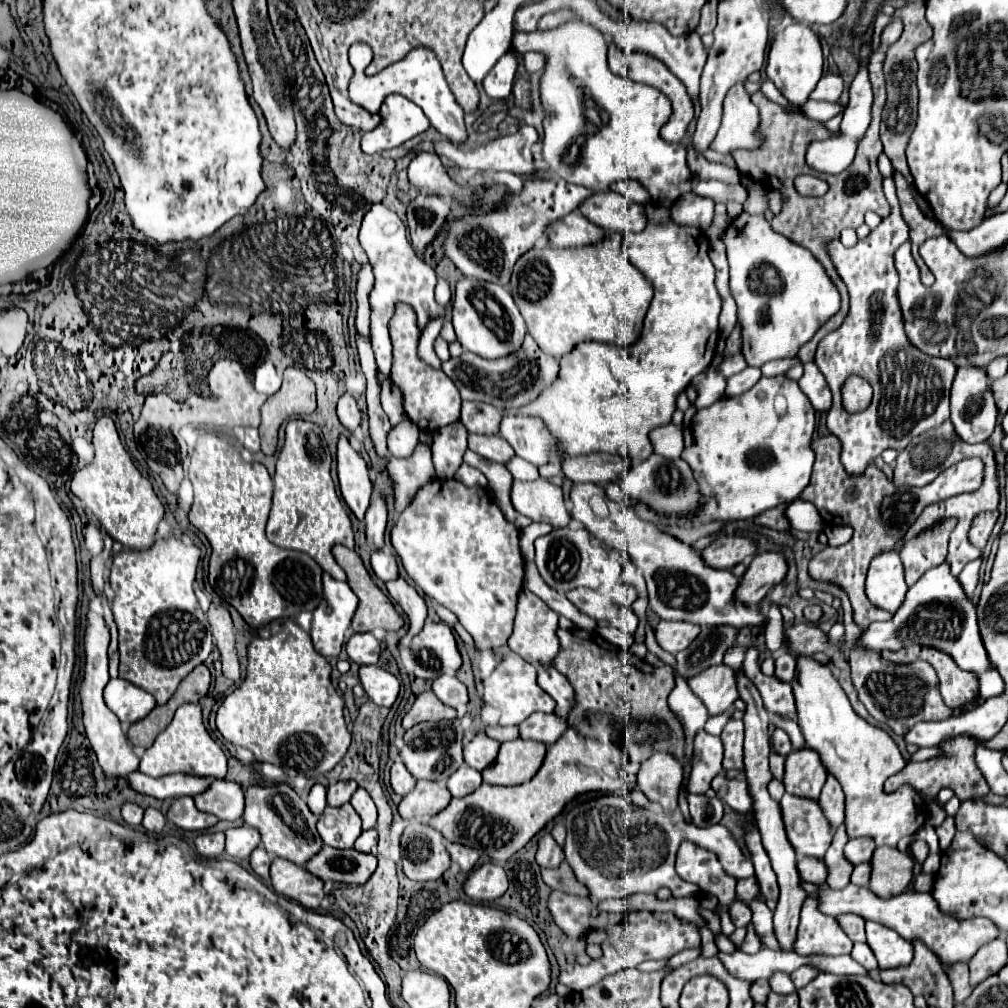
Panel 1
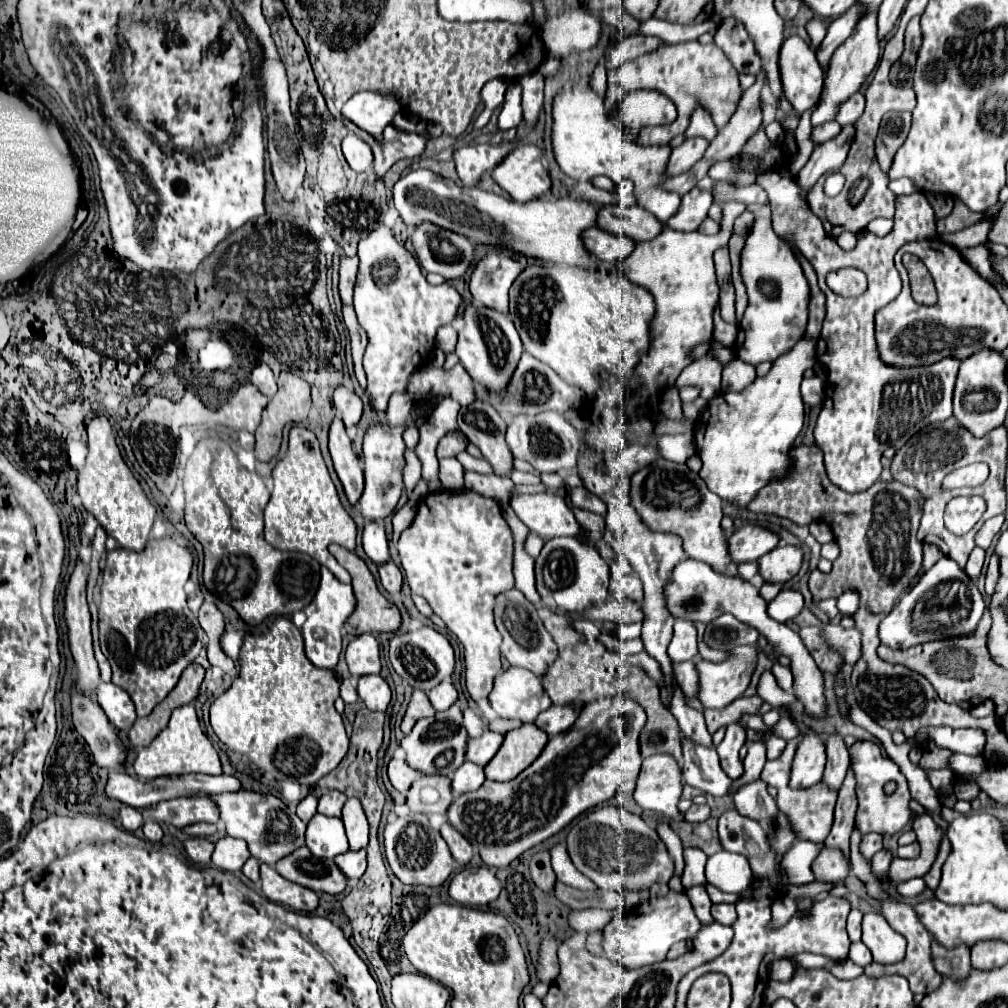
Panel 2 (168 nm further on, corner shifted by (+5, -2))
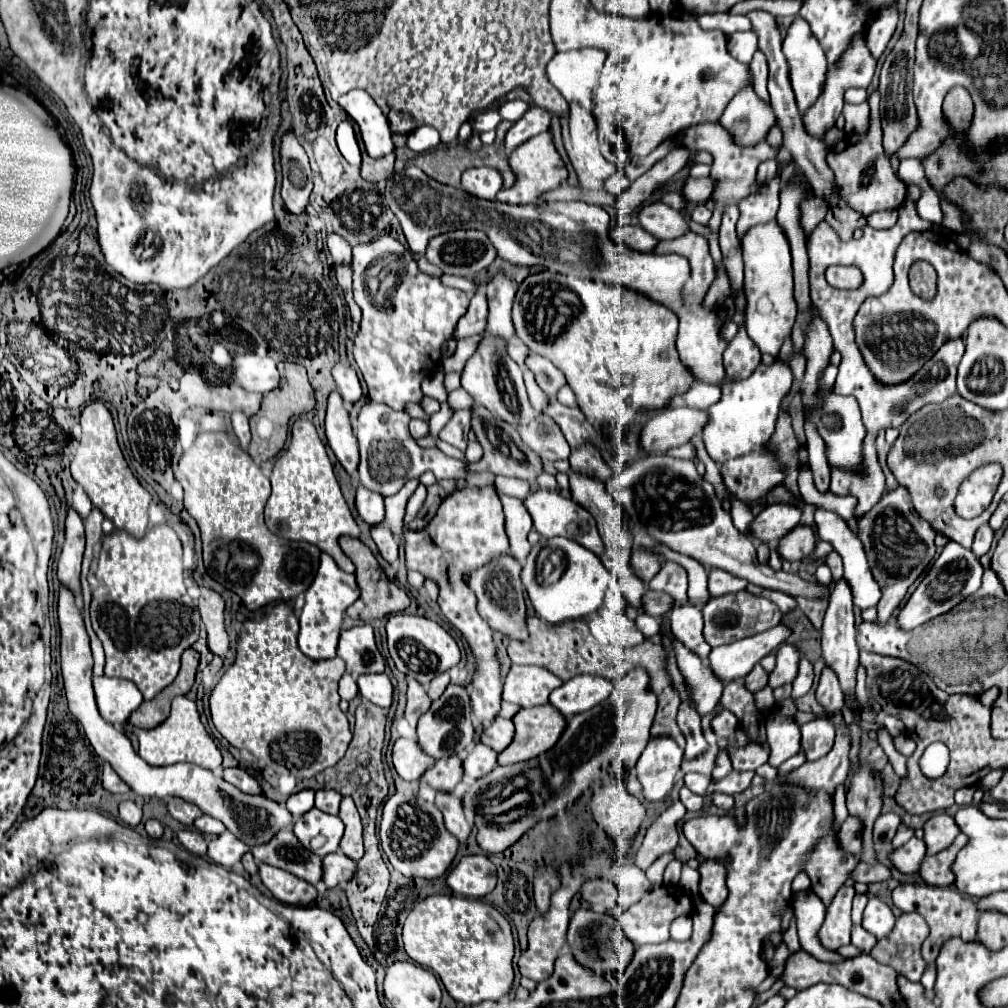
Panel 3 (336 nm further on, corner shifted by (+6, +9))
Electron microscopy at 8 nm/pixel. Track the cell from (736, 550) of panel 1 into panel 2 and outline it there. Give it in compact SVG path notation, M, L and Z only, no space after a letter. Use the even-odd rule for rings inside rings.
M747 524L739 528L731 538L729 538L729 550L731 558L739 562L755 562L767 552L771 552L779 544L779 536L771 530L765 530L755 524Z

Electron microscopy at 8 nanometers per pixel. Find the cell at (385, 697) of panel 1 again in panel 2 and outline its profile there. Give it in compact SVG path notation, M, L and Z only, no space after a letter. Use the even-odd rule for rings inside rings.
M361 676L357 684L357 692L369 710L385 712L391 702L389 684L381 676Z

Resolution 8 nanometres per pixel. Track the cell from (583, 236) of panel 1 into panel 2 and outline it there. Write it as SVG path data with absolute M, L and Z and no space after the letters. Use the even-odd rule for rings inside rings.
M589 228L583 232L585 246L589 248L591 256L599 262L623 262L635 250L635 240L629 240L621 234L611 234L601 228Z

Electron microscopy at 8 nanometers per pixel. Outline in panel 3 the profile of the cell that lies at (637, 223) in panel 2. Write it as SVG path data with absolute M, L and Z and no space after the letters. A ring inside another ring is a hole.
M660 201L640 209L638 225L658 239L676 239L688 231L682 213Z

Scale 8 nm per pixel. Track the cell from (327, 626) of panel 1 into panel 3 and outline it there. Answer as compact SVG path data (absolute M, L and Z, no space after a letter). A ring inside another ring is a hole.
M322 553L320 569L318 569L316 579L312 581L310 589L306 591L306 603L304 603L304 609L300 615L298 647L306 657L310 657L314 661L336 657L336 645L338 645L344 611L358 599L358 595L360 595L360 589L356 585L354 575L344 573L330 555Z

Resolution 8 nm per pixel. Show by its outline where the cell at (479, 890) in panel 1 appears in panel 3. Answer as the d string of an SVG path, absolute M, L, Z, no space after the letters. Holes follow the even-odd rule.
M466 855L446 877L455 894L480 899L496 887L496 867L486 855Z

